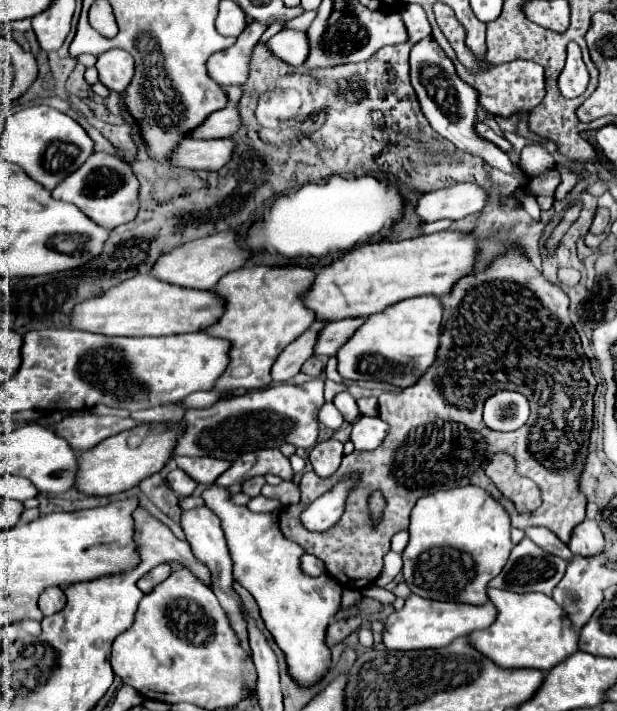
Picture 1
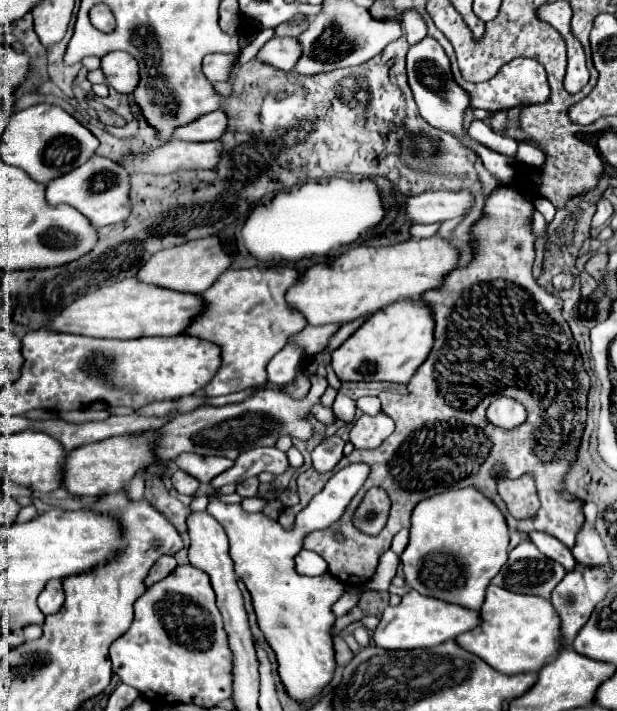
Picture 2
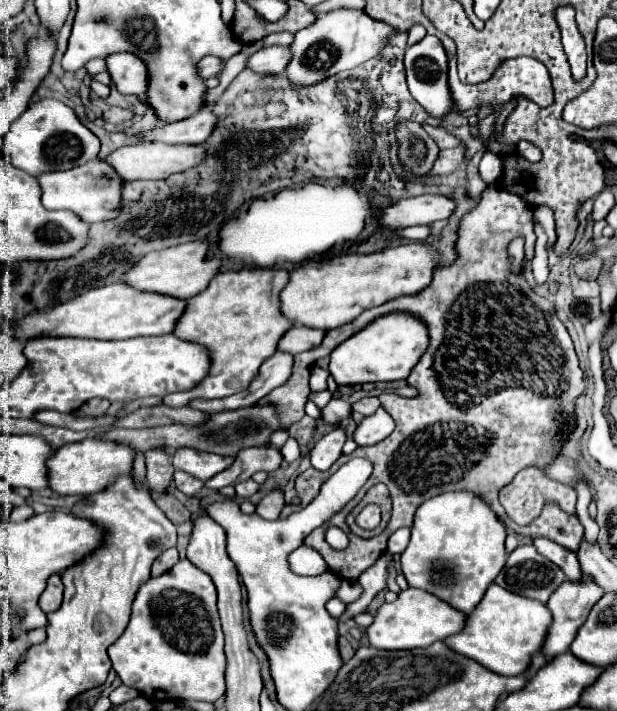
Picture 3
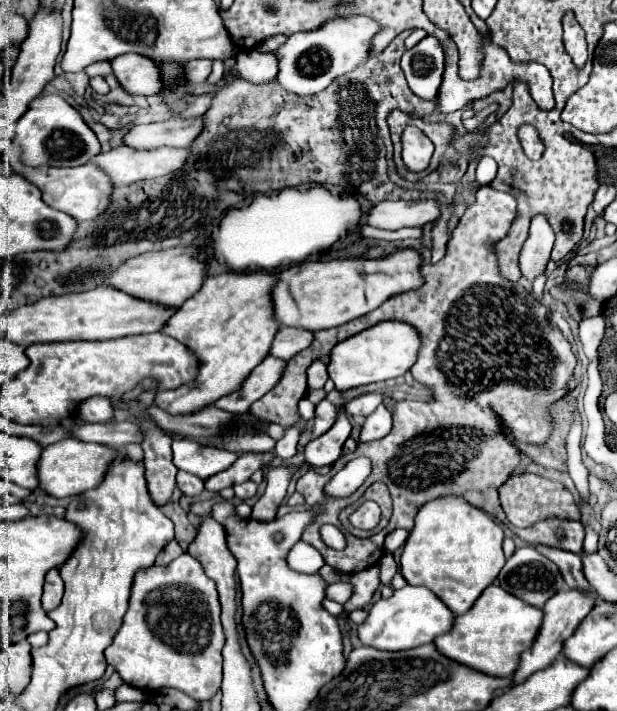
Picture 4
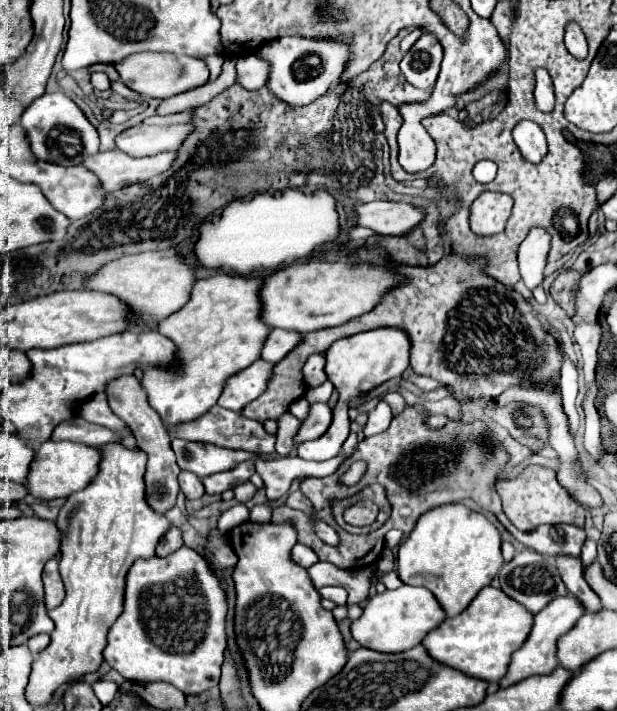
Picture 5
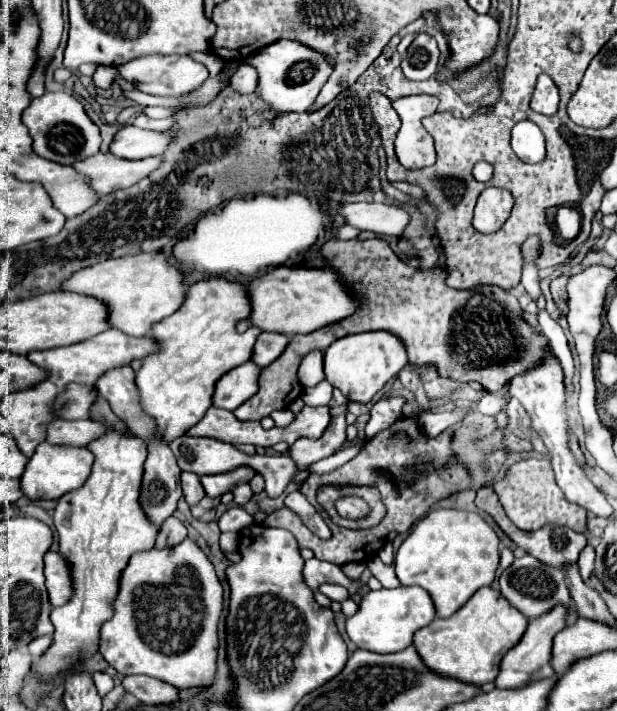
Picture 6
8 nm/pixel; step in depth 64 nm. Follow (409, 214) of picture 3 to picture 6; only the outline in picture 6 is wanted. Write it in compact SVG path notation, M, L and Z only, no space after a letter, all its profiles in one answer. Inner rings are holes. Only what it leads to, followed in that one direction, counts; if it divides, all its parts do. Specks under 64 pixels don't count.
M376 202L340 204L338 216L342 216L346 224L358 230L368 230L386 236L400 236L404 226L408 224L408 212L396 204L376 204Z

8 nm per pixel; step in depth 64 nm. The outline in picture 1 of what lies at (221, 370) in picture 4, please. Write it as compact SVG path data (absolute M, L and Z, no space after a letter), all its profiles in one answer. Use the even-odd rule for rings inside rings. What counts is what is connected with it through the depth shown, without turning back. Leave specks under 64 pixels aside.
M246 266L220 278L220 284L212 290L224 300L224 314L218 324L204 328L208 336L224 338L232 344L230 362L224 374L216 380L216 392L230 390L258 390L268 386L270 368L276 356L300 334L304 334L314 322L314 314L304 308L298 294L310 288L314 270L300 266Z

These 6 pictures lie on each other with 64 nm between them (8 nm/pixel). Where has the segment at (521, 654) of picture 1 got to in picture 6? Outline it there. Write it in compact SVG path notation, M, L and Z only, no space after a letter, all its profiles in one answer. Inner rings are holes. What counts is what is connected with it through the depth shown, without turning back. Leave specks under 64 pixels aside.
M480 588L460 612L454 612L446 620L432 620L428 628L420 628L414 636L416 652L428 668L432 668L438 676L448 676L452 680L464 680L464 684L482 686L484 682L492 682L498 674L498 664L504 652L508 652L526 630L528 620L512 608L500 592L494 588Z

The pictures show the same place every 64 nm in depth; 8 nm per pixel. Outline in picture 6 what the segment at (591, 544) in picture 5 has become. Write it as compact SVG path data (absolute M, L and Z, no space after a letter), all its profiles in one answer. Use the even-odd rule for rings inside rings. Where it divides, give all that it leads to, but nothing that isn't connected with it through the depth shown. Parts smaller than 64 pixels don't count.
M586 546L578 558L578 570L580 570L580 576L582 580L588 584L592 572L594 572L594 548L592 546Z

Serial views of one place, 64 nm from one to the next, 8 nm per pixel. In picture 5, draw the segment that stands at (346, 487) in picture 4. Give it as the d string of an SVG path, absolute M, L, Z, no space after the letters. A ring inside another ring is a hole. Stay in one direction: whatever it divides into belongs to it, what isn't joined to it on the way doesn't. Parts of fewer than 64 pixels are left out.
M354 462L354 464L350 466L350 470L348 470L340 480L346 482L346 484L356 484L356 482L362 478L364 472L366 472L366 464L364 464L364 462Z

